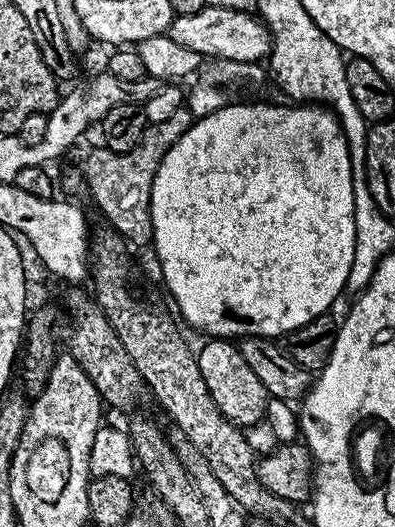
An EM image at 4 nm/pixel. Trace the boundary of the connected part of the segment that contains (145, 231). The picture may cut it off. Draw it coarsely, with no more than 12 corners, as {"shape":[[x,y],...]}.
{"shape":[[188,106],[145,128],[139,145],[103,145],[84,186],[134,248],[153,242],[157,166],[194,122]]}

